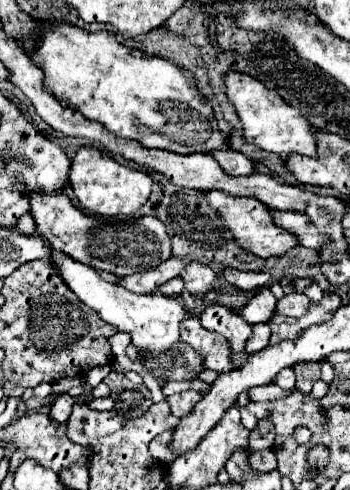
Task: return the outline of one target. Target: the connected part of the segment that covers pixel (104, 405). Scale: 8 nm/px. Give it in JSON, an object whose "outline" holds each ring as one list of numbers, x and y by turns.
{"outline":[[107,396,107,398,89,398,85,404,87,404,91,410,99,410,99,412,113,408,113,400,111,400,109,396]]}

